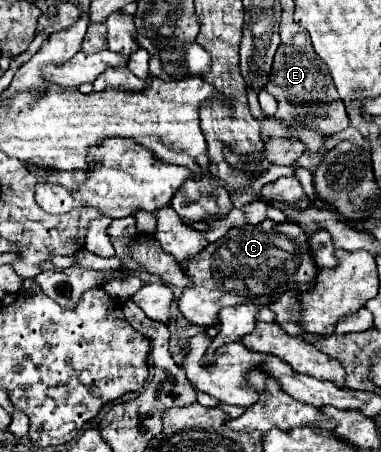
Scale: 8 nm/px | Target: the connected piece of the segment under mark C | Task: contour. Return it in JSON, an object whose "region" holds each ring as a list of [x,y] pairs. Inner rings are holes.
{"region":[[[269,219],[261,221],[259,225],[245,225],[245,227],[229,229],[227,235],[223,235],[219,241],[209,243],[195,259],[189,259],[183,269],[193,285],[183,289],[183,295],[177,301],[177,305],[187,321],[201,325],[201,327],[217,325],[217,321],[219,321],[217,313],[221,307],[243,305],[243,303],[269,305],[289,289],[309,291],[313,287],[315,275],[319,271],[315,267],[315,263],[311,263],[311,257],[307,255],[307,233],[293,221],[273,223]]]}

